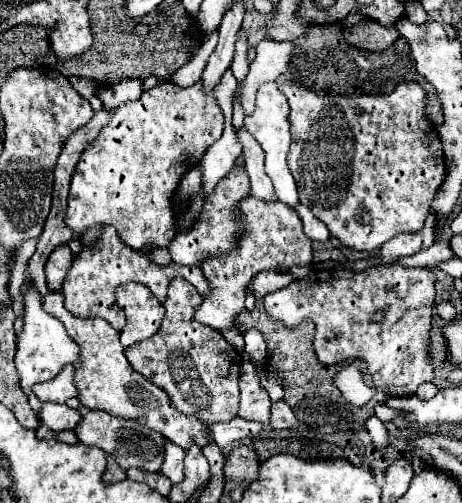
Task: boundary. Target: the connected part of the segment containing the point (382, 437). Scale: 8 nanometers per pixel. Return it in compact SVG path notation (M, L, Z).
M375 415L367 419L367 431L369 431L373 443L383 451L387 447L387 443L389 443L389 433L387 433L385 425Z

